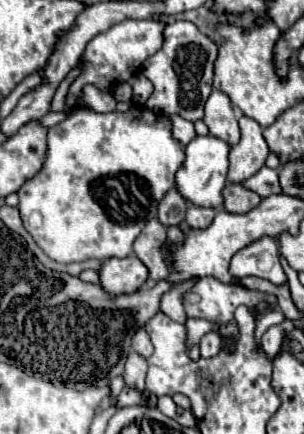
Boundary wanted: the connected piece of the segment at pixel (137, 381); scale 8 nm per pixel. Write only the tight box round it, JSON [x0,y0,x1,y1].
[124,352,146,390]

